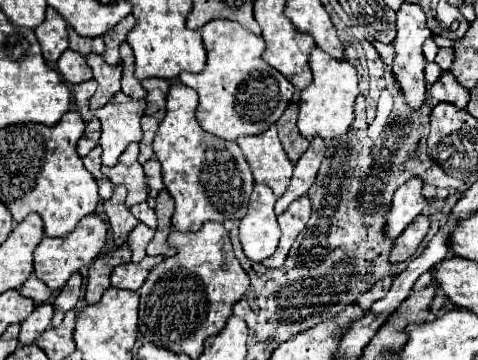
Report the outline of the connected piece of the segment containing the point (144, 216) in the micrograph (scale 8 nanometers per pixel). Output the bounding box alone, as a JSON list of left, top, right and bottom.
[129,202,157,228]

